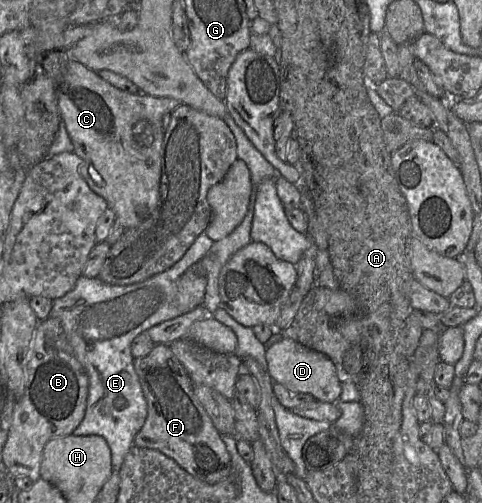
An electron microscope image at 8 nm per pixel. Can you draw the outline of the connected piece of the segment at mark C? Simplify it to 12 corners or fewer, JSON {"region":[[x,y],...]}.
{"region":[[72,58],[57,102],[125,229],[159,199],[163,117]]}

